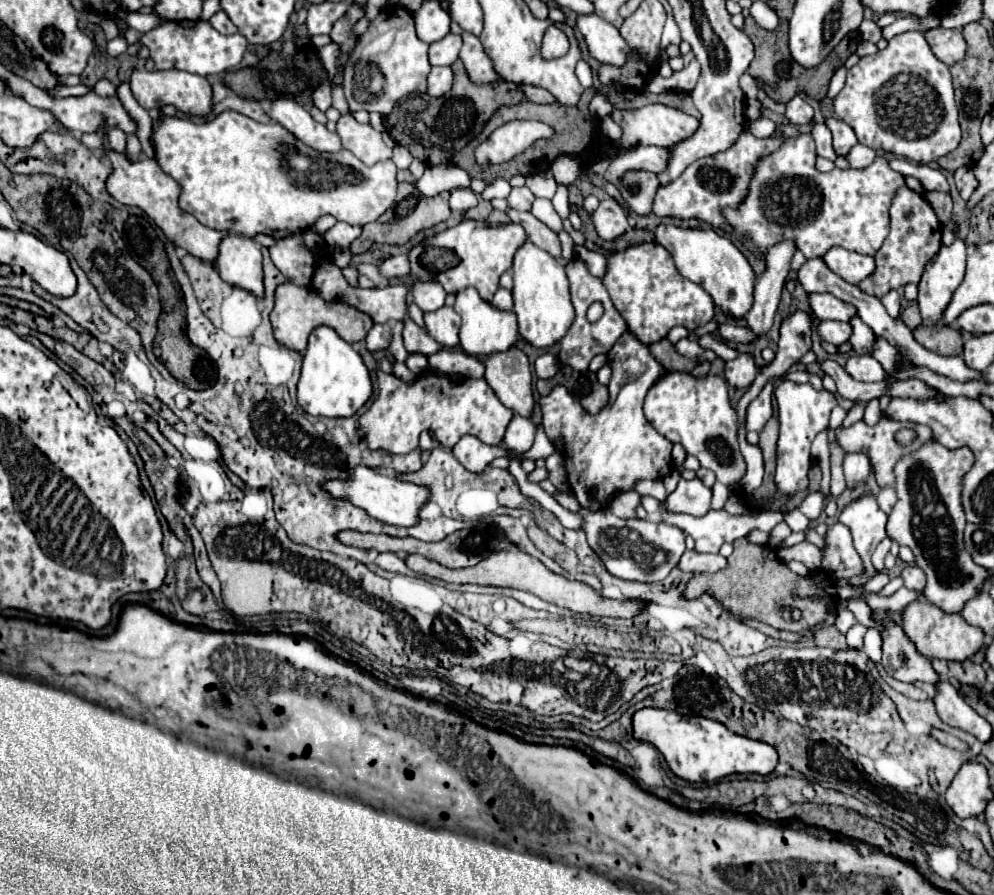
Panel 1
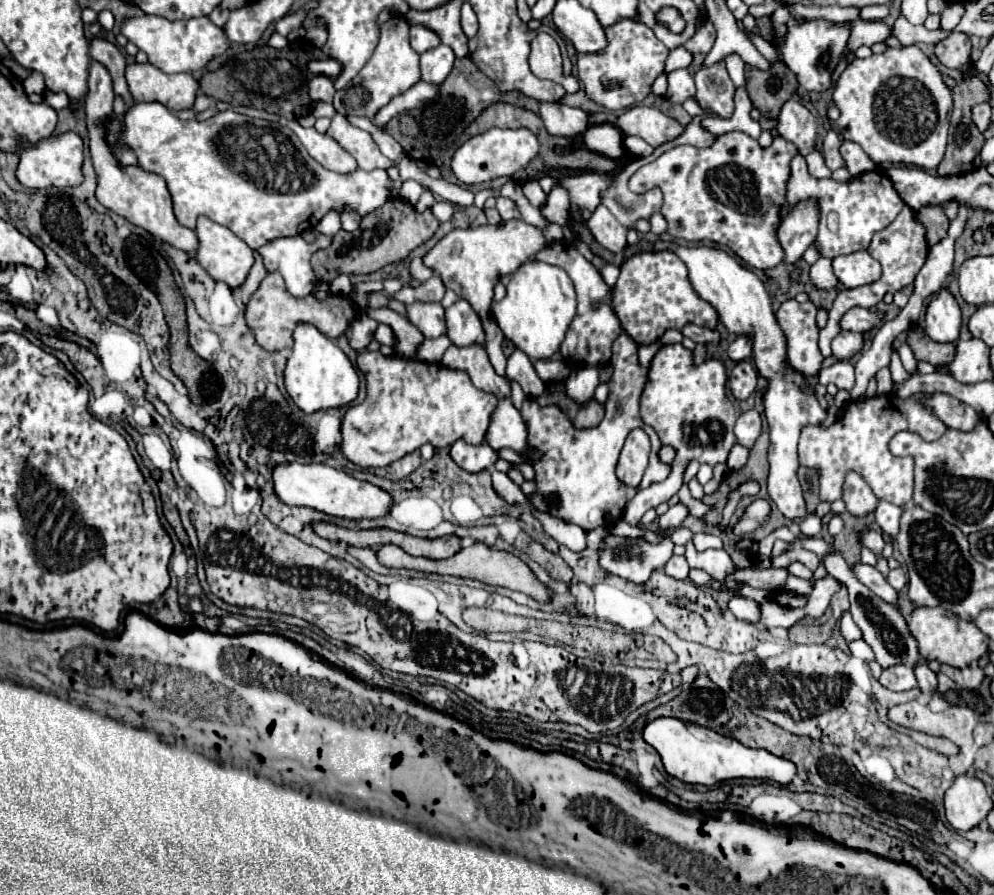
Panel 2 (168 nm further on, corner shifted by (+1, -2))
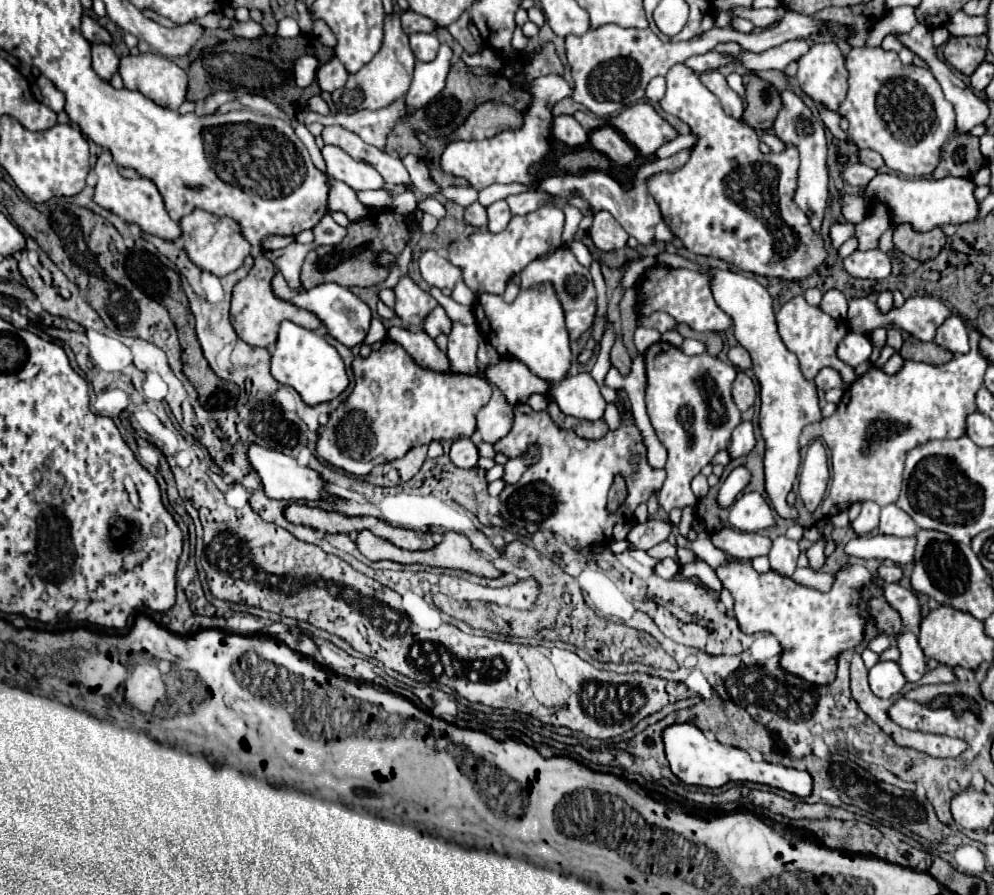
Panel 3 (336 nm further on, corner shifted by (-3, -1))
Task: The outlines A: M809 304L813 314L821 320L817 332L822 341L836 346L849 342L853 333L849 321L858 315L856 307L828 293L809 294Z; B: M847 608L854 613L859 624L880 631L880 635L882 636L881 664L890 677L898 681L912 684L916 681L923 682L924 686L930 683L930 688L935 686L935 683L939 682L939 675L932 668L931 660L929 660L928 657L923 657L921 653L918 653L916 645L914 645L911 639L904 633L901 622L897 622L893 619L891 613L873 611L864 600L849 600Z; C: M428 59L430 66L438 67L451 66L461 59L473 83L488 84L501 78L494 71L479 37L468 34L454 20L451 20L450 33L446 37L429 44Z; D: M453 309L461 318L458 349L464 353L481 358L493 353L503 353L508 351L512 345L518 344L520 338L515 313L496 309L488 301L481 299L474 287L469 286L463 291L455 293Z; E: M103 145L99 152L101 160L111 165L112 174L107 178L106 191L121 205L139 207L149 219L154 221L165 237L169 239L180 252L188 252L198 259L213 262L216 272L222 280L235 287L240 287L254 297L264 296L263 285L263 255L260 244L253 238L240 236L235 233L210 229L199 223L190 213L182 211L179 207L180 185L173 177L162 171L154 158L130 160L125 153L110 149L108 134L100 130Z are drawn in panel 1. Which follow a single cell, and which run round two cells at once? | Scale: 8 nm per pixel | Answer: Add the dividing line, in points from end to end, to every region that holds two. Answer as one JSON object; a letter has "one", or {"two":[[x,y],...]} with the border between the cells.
{"A":{"two":[[821,321],[830,319],[848,322]]},"B":{"two":[[872,610],[871,616],[881,624],[882,628],[880,631]]},"C":{"two":[[450,32],[454,32],[461,38],[459,58]]},"D":"one","E":{"two":[[227,232],[219,241],[217,255],[213,261]]}}

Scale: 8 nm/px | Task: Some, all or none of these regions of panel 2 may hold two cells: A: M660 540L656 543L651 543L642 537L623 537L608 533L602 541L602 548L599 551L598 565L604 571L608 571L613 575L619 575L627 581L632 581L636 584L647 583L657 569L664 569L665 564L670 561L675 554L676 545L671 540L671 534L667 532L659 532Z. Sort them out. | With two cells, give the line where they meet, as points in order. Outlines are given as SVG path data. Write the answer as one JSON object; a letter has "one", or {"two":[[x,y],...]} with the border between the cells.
{"A":"one"}

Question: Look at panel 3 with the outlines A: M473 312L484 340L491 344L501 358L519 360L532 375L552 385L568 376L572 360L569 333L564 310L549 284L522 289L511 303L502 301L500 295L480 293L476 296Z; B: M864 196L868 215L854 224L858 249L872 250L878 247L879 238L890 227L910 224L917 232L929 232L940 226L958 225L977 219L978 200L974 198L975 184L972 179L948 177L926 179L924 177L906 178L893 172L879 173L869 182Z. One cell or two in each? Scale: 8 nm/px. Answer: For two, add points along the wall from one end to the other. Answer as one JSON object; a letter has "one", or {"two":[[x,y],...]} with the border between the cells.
{"A":"one","B":{"two":[[869,213],[877,202],[882,203],[888,209],[890,226]]}}

